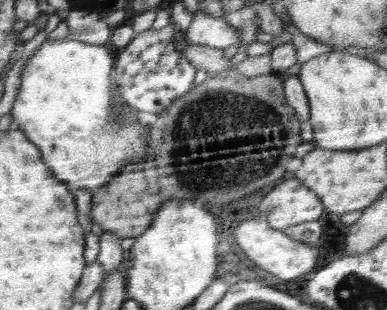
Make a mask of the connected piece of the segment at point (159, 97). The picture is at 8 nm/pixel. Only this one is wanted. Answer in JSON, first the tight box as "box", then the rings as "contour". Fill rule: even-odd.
{"box":[114,24,197,115],"contour":[[[175,24],[168,25],[160,31],[151,28],[137,34],[130,45],[120,50],[114,81],[119,84],[125,103],[139,111],[157,115],[164,113],[177,99],[185,97],[195,88],[197,67],[177,50],[180,32],[176,27]]]}

